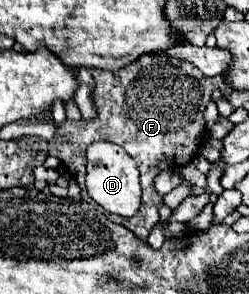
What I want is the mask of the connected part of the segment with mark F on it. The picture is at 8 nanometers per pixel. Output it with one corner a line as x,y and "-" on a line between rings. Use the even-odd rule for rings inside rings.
143,54
143,58
137,58
117,72
95,68
91,74
95,78
91,102
97,116
93,120
67,118
61,126
55,124
55,136
49,140
49,156
61,160
83,190
87,146
95,140
107,140
123,146
125,152
137,162
143,188
139,212
133,216
133,220
123,220
123,226
129,228
139,240
147,240
151,228
159,222
159,206
163,204
163,198
153,190
153,178
161,170
181,168
193,160
205,136
203,110
211,100
211,92
219,88
223,96
229,96
231,88
225,84
223,76
209,78
191,64
159,54

